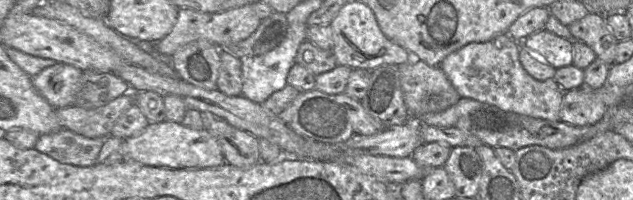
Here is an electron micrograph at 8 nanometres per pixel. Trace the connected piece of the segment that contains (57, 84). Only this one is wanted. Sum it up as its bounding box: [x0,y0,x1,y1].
[31,62,84,109]

